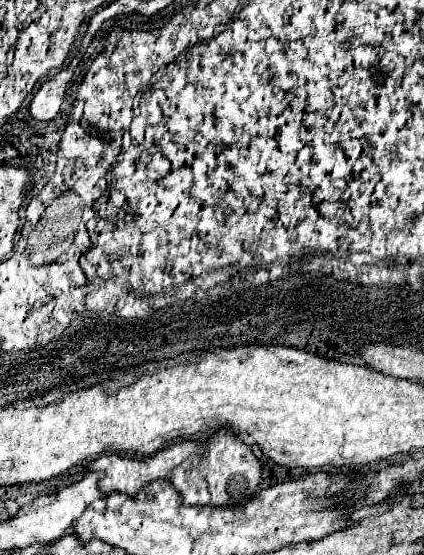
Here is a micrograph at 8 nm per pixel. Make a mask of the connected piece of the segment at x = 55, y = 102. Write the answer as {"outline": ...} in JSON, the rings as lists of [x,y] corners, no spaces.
{"outline":[[[73,62],[67,64],[65,68],[59,71],[57,76],[53,76],[51,80],[47,80],[33,96],[31,100],[31,106],[29,106],[29,112],[35,120],[51,120],[55,118],[55,114],[59,112],[61,108],[61,102],[63,102],[63,96],[65,96],[65,88],[67,88],[67,82],[71,80],[73,76]]]}

